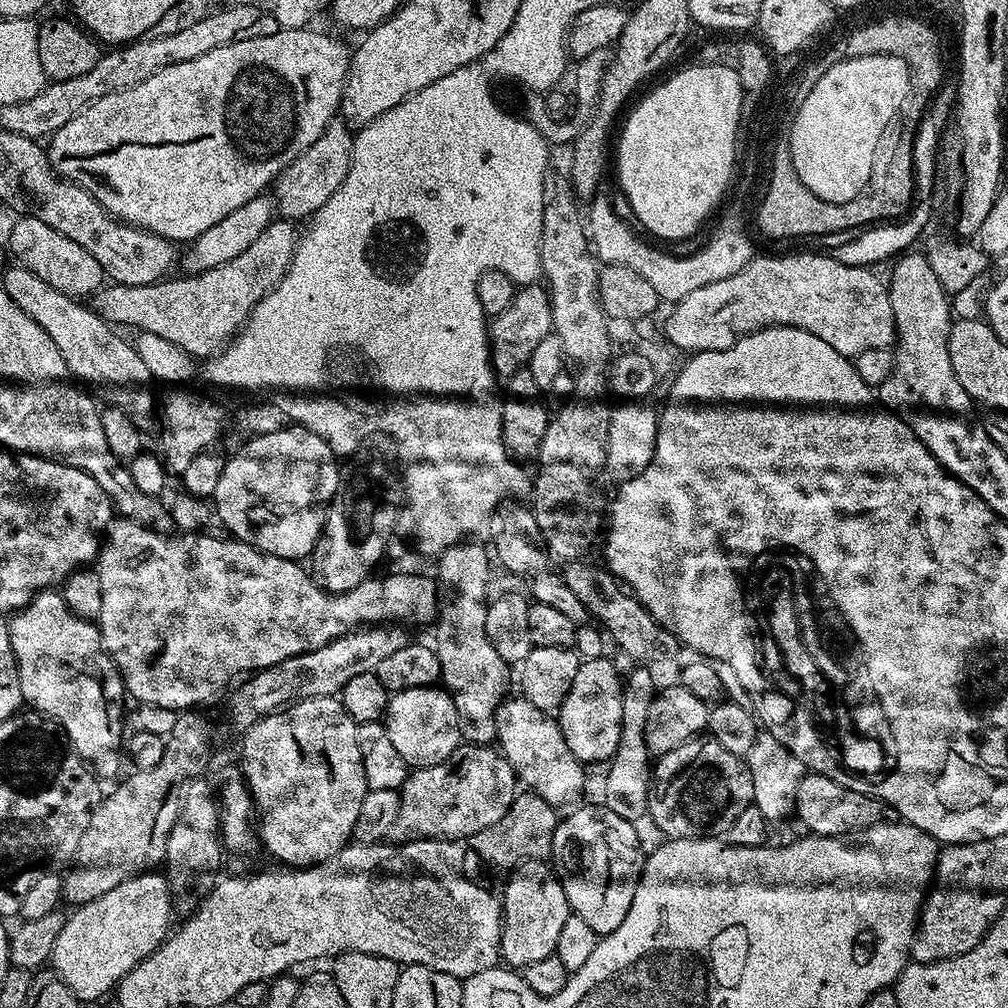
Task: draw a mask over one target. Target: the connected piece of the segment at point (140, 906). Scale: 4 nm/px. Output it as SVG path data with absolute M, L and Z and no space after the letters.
M153 870L121 882L114 886L114 890L106 890L102 898L81 904L73 912L76 913L65 919L58 942L54 942L50 968L62 982L66 982L66 986L70 986L77 1000L87 1002L100 1000L107 992L109 995L127 972L134 970L134 966L141 964L155 948L164 943L170 932L168 923L174 913L174 897L167 879L159 871Z

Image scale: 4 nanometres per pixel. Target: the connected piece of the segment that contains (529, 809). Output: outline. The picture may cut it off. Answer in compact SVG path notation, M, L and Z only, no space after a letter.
M521 791L514 798L510 810L494 822L494 826L486 826L478 834L470 837L470 848L477 852L488 864L496 868L515 870L528 860L547 861L552 854L554 830L558 823L557 809L546 802L537 792Z

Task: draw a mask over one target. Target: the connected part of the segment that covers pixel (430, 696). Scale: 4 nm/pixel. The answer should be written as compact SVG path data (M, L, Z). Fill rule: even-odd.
M443 687L415 688L395 693L388 701L388 710L382 722L390 734L398 754L406 758L409 769L434 766L459 748L462 743L462 721L452 701L452 695Z

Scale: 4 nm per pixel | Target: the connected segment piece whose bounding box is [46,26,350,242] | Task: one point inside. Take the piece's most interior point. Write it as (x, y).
(175, 154)

